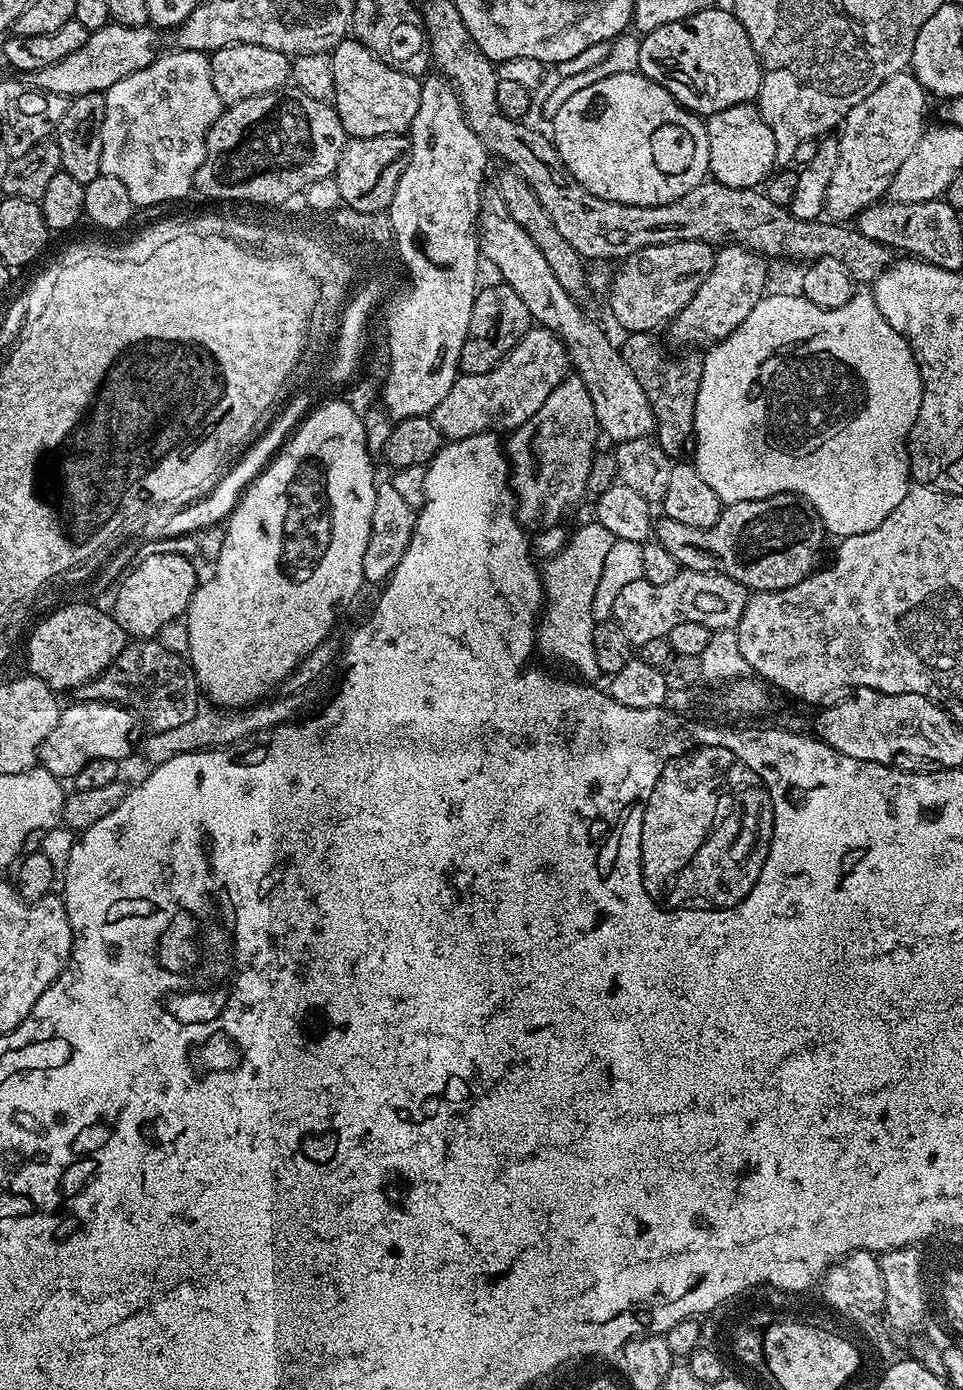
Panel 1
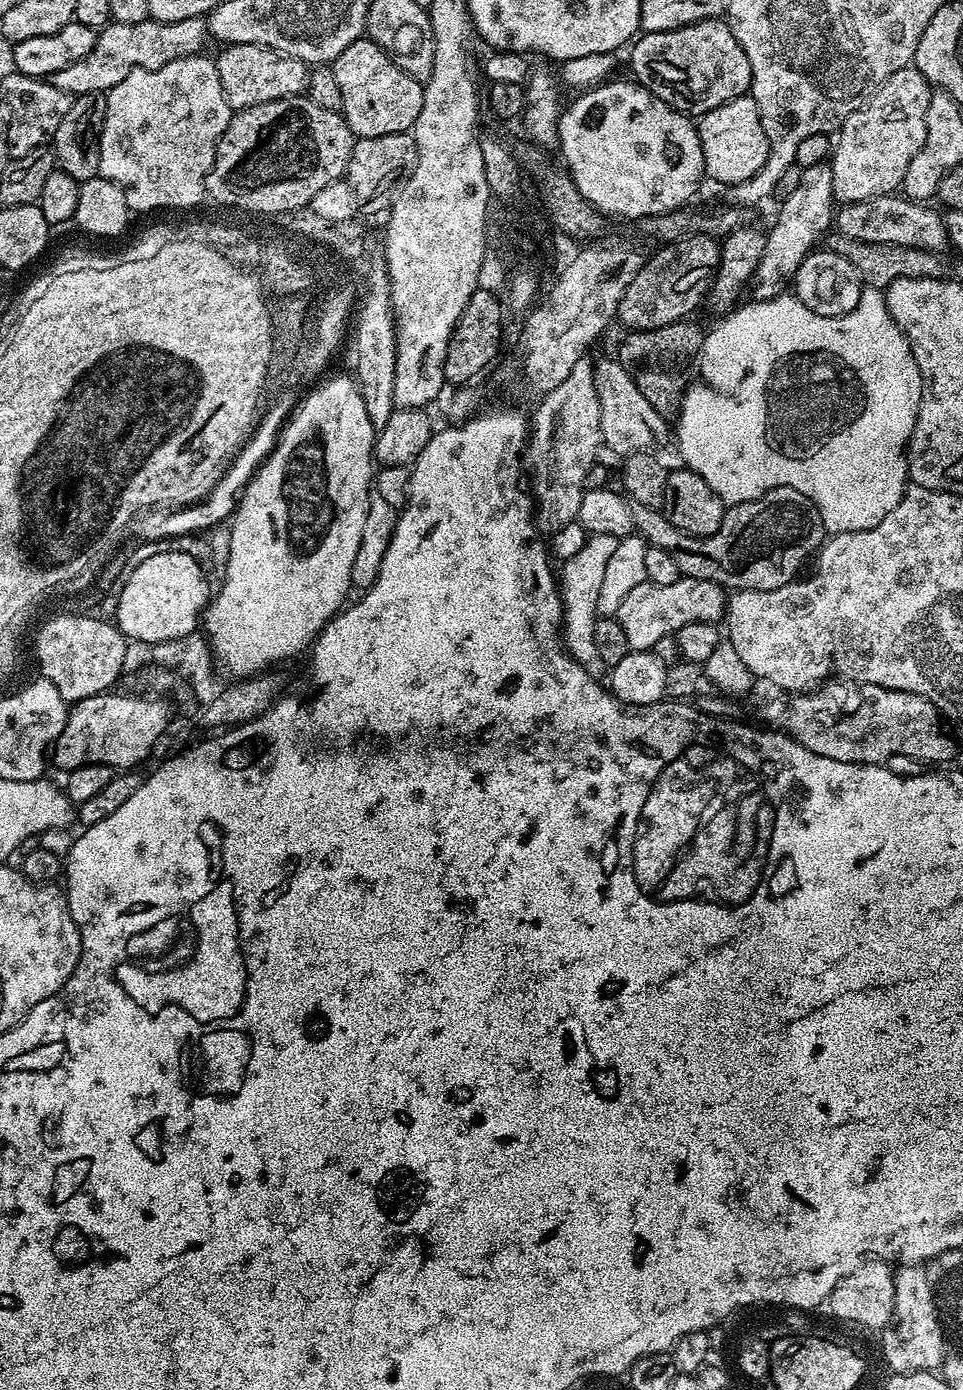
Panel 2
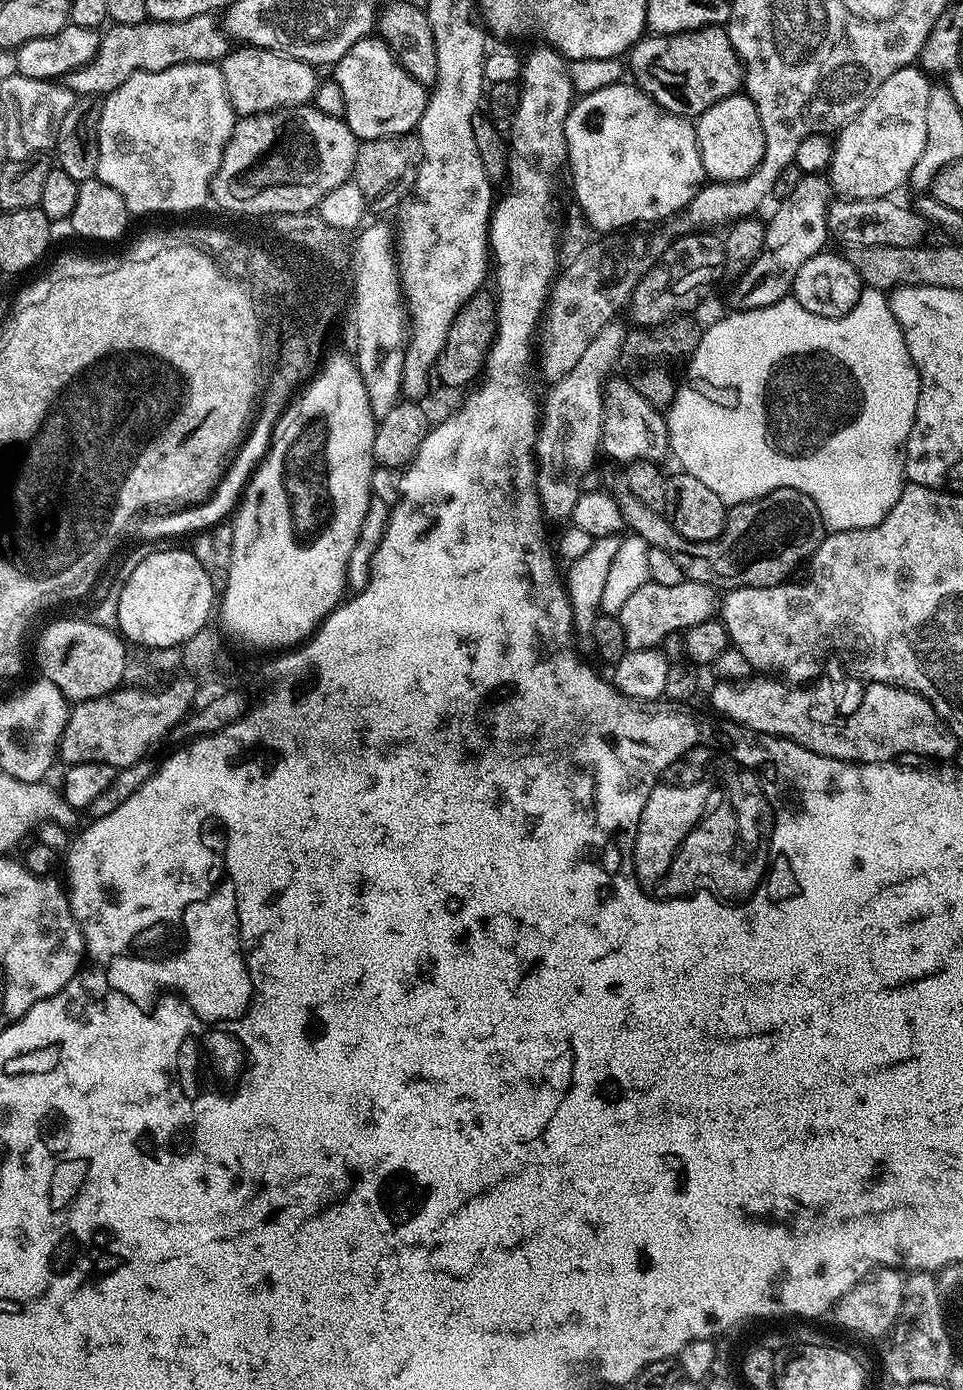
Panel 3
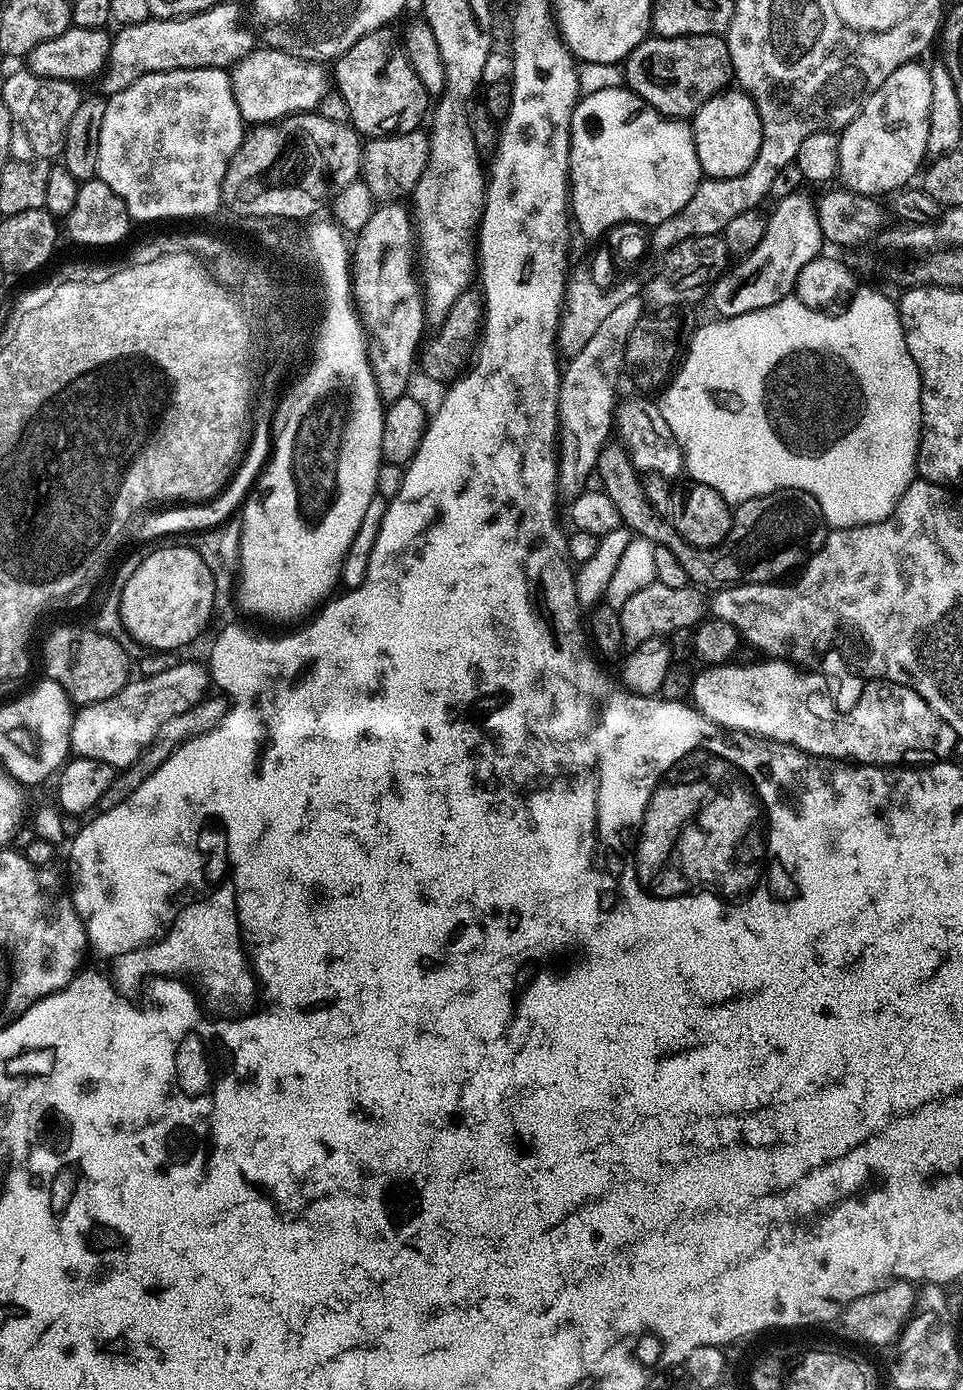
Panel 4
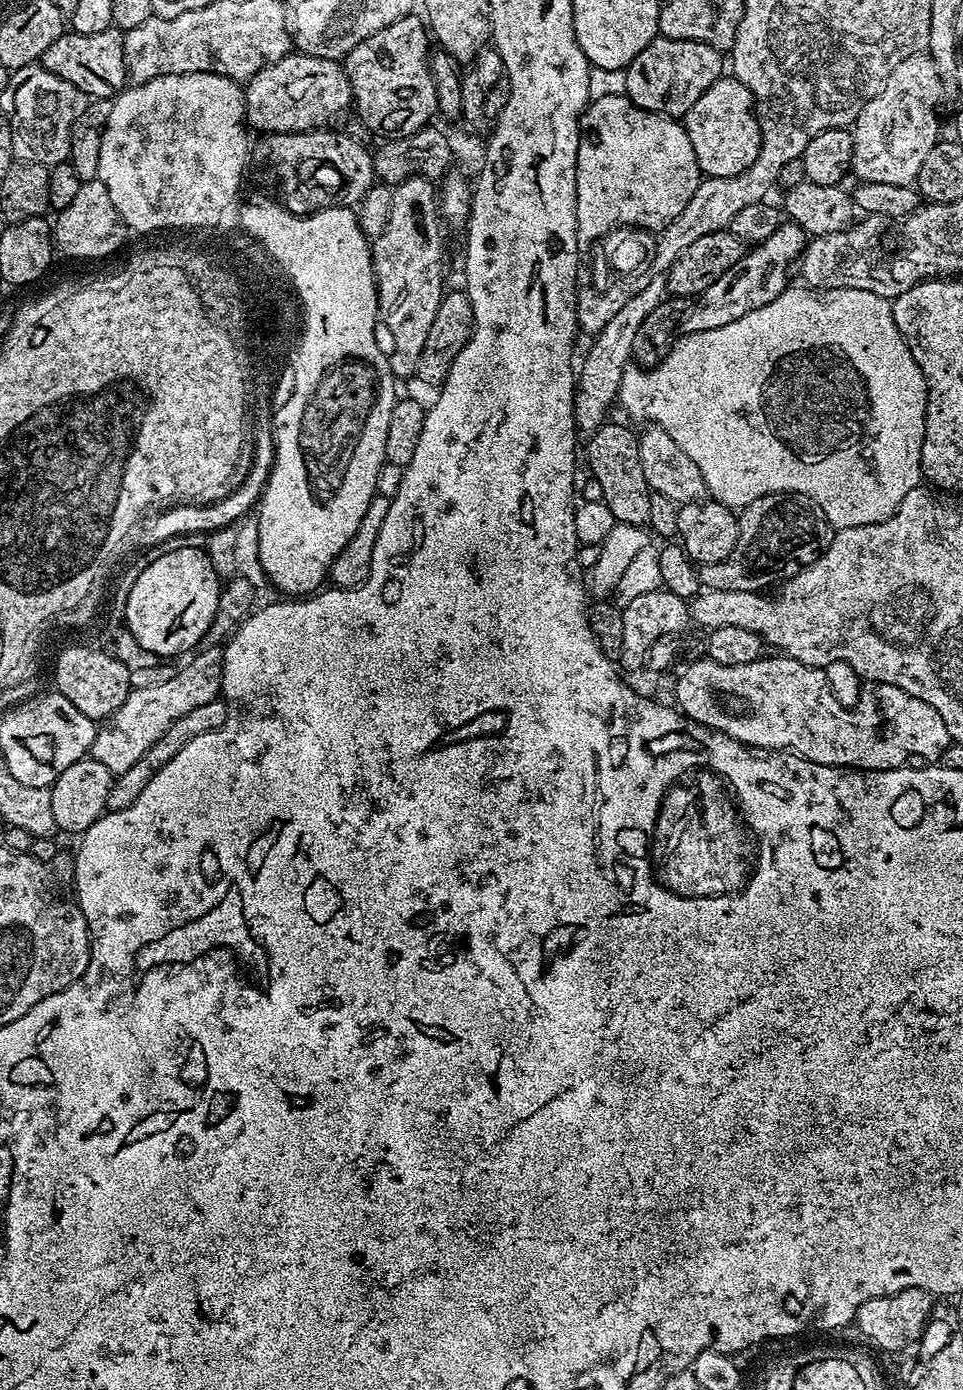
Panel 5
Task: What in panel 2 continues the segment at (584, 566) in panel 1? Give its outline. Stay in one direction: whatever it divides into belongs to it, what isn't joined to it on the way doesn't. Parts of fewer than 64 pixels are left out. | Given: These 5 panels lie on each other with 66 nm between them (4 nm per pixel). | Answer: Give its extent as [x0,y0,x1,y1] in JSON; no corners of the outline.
[558,534,619,681]

